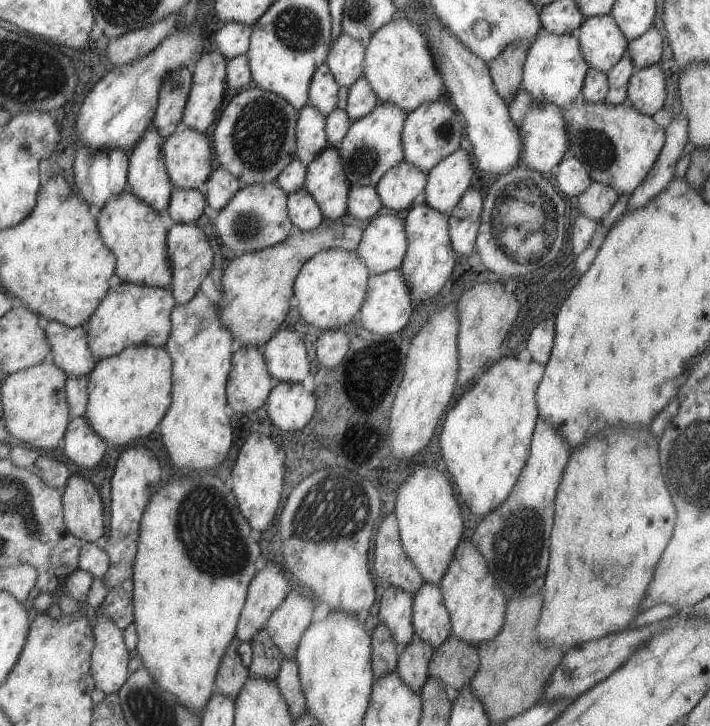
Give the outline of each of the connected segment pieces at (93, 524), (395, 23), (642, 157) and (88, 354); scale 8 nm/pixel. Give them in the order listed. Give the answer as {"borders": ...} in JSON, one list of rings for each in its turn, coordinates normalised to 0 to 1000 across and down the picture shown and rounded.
{"borders":[[[[103,653],[89,674],[89,704],[93,727],[118,747],[132,747],[149,733],[146,696],[138,672]]],[[[559,21],[546,33],[538,34],[524,47],[514,66],[514,92],[511,103],[524,117],[527,127],[532,131],[535,140],[552,142],[568,149],[573,157],[603,139],[613,139],[623,132],[624,110],[613,80],[606,72],[601,50],[593,39],[575,23]]],[[[815,134],[792,152],[797,167],[801,205],[823,226],[835,248],[862,256],[873,269],[879,266],[890,267],[925,222],[937,194],[937,179],[915,158],[901,154],[885,140],[869,145],[859,143],[854,138],[846,142],[832,142],[824,135]]],[[[68,439],[65,446],[59,444],[59,449],[79,504],[83,504],[96,519],[124,517],[138,496],[128,483],[123,452],[97,450],[73,439]]]]}

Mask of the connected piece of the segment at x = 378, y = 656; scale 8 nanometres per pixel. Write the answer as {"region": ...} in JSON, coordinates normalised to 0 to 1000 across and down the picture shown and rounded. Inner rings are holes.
{"region":[[[534,857],[523,876],[525,887],[524,920],[528,934],[558,924],[563,887],[556,883],[549,866]]]}

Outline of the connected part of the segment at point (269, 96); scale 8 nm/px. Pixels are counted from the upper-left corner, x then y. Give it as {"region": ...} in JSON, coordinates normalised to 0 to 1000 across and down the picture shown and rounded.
{"region":[[[363,120],[344,123],[332,129],[310,157],[301,179],[301,209],[310,229],[290,247],[287,267],[293,284],[311,291],[321,277],[346,253],[389,249],[397,233],[418,215],[417,172],[421,152],[414,149],[399,132],[369,124]]]}

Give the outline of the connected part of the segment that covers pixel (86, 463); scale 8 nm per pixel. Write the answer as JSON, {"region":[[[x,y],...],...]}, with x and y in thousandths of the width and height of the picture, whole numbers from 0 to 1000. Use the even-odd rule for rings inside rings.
{"region":[[[120,570],[99,577],[87,616],[93,628],[115,645],[135,642],[154,617],[151,609],[127,587]]]}

